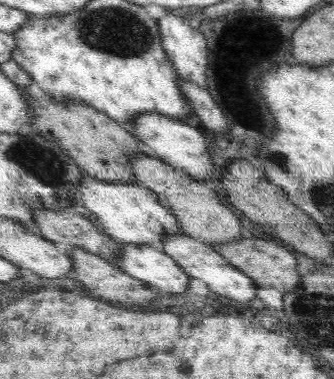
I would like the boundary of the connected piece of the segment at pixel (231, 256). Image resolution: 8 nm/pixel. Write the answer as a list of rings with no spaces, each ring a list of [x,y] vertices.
[[[261,234],[256,239],[243,238],[228,243],[212,243],[211,246],[230,264],[250,276],[255,285],[278,287],[284,291],[294,291],[300,285],[301,274],[298,272],[297,257],[276,242],[267,241]]]

